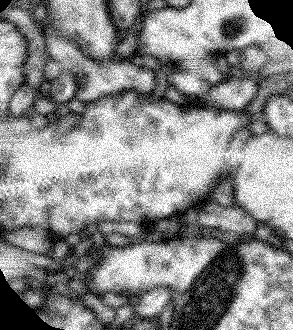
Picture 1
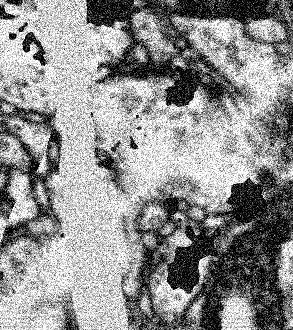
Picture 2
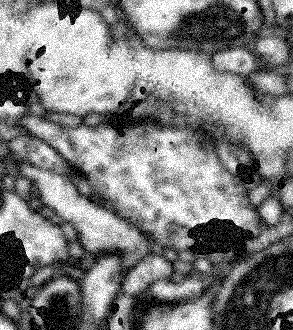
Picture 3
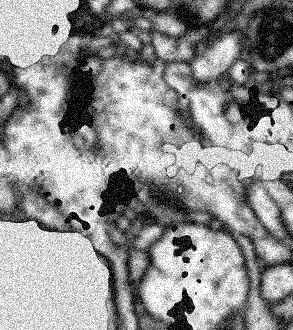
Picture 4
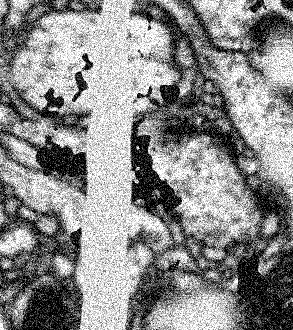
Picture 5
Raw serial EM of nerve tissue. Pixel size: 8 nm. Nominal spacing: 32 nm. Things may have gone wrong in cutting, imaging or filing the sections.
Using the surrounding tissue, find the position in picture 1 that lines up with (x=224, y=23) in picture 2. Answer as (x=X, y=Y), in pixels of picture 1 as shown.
(x=190, y=277)

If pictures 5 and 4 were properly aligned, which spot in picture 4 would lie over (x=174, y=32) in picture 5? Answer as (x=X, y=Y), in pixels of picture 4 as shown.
(x=136, y=289)

